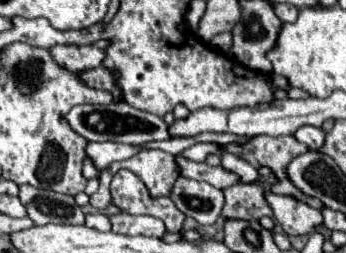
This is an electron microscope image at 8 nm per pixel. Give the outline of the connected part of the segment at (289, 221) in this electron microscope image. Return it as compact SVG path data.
M265 190L265 200L271 206L275 220L289 236L309 234L323 222L321 212L317 208L311 208L309 204L303 204L301 200L295 200L291 196L279 196L271 190Z

